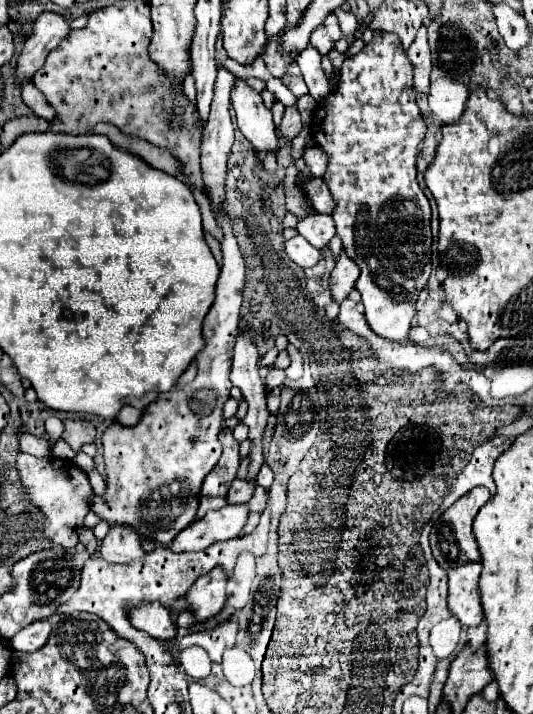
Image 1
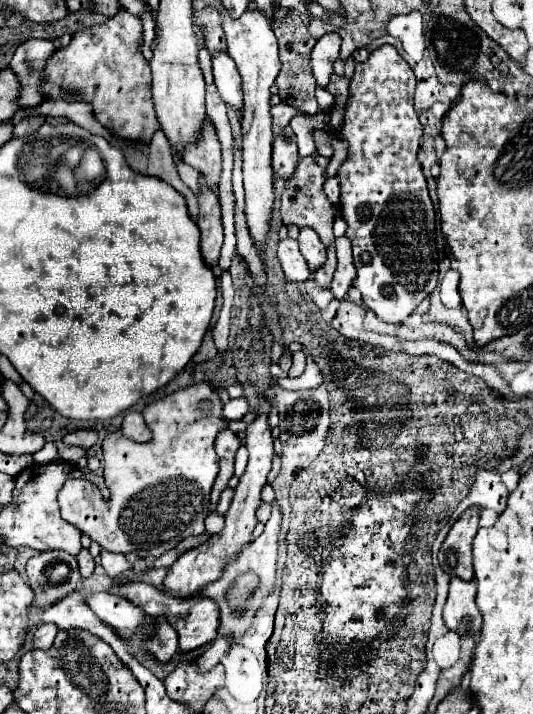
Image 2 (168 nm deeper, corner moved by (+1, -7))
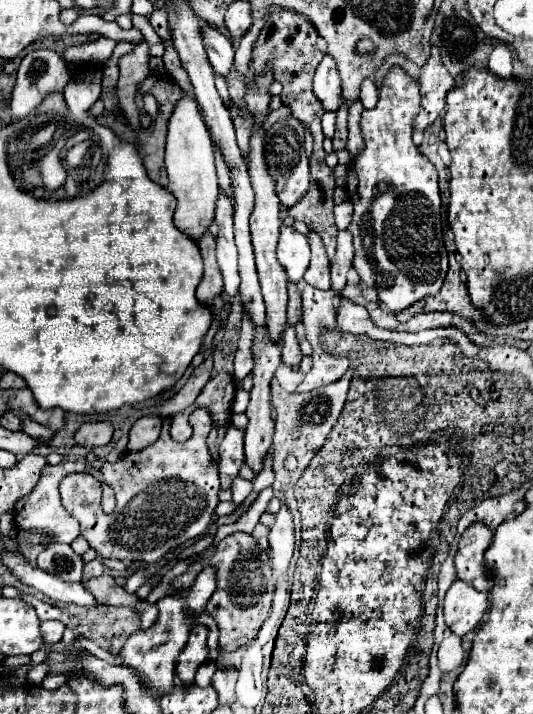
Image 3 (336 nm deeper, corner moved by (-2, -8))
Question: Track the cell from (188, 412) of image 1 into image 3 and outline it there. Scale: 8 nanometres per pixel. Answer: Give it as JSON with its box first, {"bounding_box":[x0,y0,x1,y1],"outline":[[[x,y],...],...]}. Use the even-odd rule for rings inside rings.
{"bounding_box":[60,408,220,562],"outline":[[[204,408],[194,410],[190,417],[190,424],[193,427],[192,438],[184,444],[174,442],[168,436],[168,426],[170,420],[164,420],[162,434],[160,438],[140,450],[140,452],[126,452],[118,462],[102,464],[102,476],[108,480],[108,484],[116,492],[116,510],[112,514],[104,514],[100,506],[100,482],[94,476],[74,472],[68,478],[60,482],[60,496],[62,496],[62,506],[70,516],[74,516],[80,522],[80,534],[86,538],[92,550],[96,550],[102,558],[112,558],[112,560],[142,560],[142,562],[158,562],[162,560],[172,548],[192,542],[204,534],[204,530],[212,522],[214,508],[218,504],[218,490],[220,490],[220,480],[218,480],[218,466],[214,464],[208,446],[206,446],[206,436],[212,428],[210,414]]]}

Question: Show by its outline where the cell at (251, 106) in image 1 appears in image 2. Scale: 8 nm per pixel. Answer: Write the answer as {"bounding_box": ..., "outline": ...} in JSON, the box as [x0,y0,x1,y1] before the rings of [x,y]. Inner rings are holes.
{"bounding_box":[211,51,243,115],"outline":[[[217,51],[211,55],[211,61],[213,61],[215,85],[217,85],[221,99],[241,115],[241,109],[243,109],[241,77],[233,59],[225,51]]]}

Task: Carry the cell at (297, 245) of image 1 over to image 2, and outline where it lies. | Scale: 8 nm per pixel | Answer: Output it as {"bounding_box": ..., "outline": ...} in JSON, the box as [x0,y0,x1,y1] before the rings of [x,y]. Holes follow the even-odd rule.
{"bounding_box":[279,239,311,281],"outline":[[[283,239],[279,241],[279,261],[285,271],[285,275],[291,281],[307,281],[311,279],[309,265],[305,263],[305,257],[299,251],[299,243],[295,239]]]}

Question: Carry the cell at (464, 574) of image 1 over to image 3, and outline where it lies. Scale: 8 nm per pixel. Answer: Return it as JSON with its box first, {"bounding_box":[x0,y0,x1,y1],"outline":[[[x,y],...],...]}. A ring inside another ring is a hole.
{"bounding_box":[444,580,488,636],"outline":[[[456,580],[450,586],[444,600],[444,618],[454,634],[464,636],[470,630],[474,630],[482,622],[486,612],[488,612],[488,594],[478,592],[476,588],[472,588],[462,580]]]}

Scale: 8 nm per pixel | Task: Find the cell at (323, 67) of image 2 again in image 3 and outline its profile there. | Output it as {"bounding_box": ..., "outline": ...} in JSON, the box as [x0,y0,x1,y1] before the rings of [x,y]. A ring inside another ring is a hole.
{"bounding_box":[314,54,342,112],"outline":[[[328,54],[320,62],[320,66],[316,68],[314,94],[316,94],[316,98],[320,100],[320,104],[326,112],[336,112],[342,104],[340,76],[338,76],[338,70],[336,70],[336,62]]]}

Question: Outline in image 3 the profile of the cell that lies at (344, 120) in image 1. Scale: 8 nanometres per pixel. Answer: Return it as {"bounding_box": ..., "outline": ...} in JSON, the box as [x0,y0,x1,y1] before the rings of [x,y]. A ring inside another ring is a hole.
{"bounding_box":[346,68,448,312],"outline":[[[392,68],[380,88],[376,108],[362,112],[364,150],[348,168],[346,192],[354,204],[354,216],[348,230],[354,236],[354,268],[360,280],[378,290],[378,302],[392,312],[406,310],[410,304],[436,294],[448,272],[448,252],[440,222],[440,192],[436,168],[412,142],[412,120],[420,108],[420,86],[402,68]]]}

